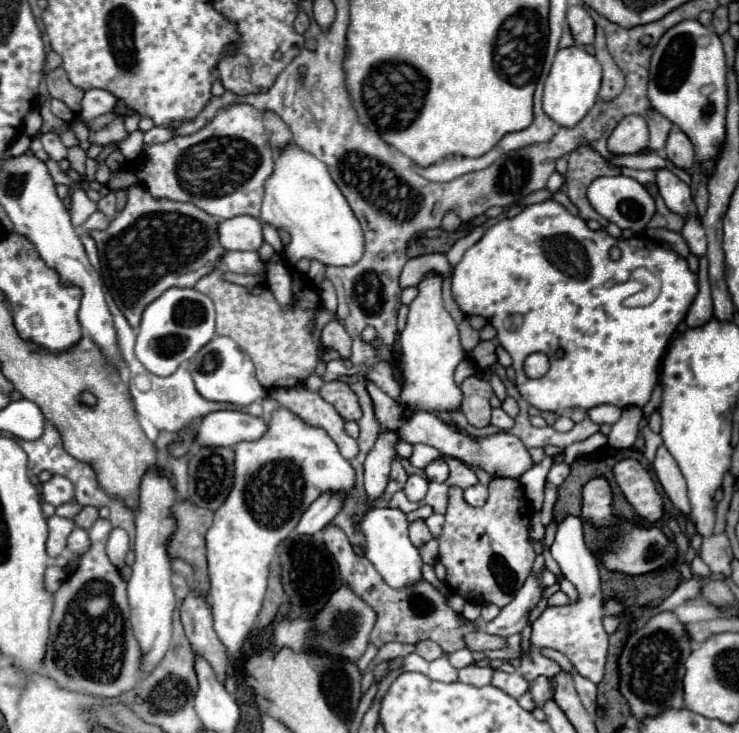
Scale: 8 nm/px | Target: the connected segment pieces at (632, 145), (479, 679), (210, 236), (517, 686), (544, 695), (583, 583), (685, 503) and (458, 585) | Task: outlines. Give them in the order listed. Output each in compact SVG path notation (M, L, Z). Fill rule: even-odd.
M625 116L613 130L607 146L613 154L637 154L649 144L649 128L643 116Z
M467 666L459 670L459 680L473 684L473 686L485 686L491 680L493 670L491 668L479 668L479 666Z
M131 186L127 188L127 206L119 212L119 216L109 224L107 230L95 230L89 232L89 236L95 240L99 258L101 258L101 274L105 280L105 286L109 288L115 304L125 314L131 328L137 328L141 322L143 310L159 298L165 290L177 286L177 288L193 288L195 276L209 274L213 268L217 268L217 262L213 258L223 256L223 246L217 240L217 224L213 216L199 210L195 204L189 202L173 202L173 200L155 200L143 186Z
M497 670L497 672L493 674L491 684L493 684L495 688L507 692L507 694L513 696L513 698L523 696L523 694L527 692L527 688L529 688L529 684L525 682L525 678L523 678L521 674L517 674L517 672L513 672L513 674L505 674L505 672L501 672L501 670Z
M543 676L541 678L535 678L531 682L531 694L533 694L533 700L535 700L537 706L541 706L543 702L547 702L553 696L551 686L549 686L549 680L543 678Z
M567 516L557 526L557 536L551 546L551 554L561 566L563 576L573 582L573 586L579 592L579 602L565 606L548 606L545 612L533 622L533 634L531 644L551 644L551 648L559 652L567 652L567 658L573 662L577 672L595 684L603 680L605 672L605 660L607 660L607 648L609 638L603 630L601 618L603 614L603 596L601 596L601 582L599 582L599 568L593 558L593 554L587 550L583 542L583 528L581 520L575 516Z
M659 446L657 456L653 460L653 470L655 470L655 476L657 476L663 492L669 496L673 506L679 508L683 514L689 514L691 504L689 504L689 496L687 496L685 478L681 474L675 458L667 452L665 446Z
M493 478L489 484L489 500L481 508L469 506L463 498L463 490L457 490L457 486L451 486L443 532L437 538L439 540L439 562L447 568L445 582L449 590L477 604L491 602L491 604L497 604L499 608L507 606L515 598L515 592L523 586L523 582L531 574L531 566L535 562L535 552L533 552L531 538L529 538L531 516L533 516L533 506L525 498L523 488L517 480Z

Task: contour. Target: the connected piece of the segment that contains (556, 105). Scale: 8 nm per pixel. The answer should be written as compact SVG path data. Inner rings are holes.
M581 46L563 48L557 52L551 72L545 80L543 110L547 112L547 116L551 116L551 120L555 120L555 124L563 128L573 128L597 102L599 86L601 86L601 64L595 60L595 56L587 54Z

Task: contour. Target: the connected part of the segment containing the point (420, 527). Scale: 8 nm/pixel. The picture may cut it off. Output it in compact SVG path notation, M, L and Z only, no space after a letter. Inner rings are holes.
M413 520L411 524L409 524L409 536L411 536L411 542L413 542L413 546L423 546L423 544L427 544L433 536L431 536L431 532L429 532L429 528L425 526L425 520Z

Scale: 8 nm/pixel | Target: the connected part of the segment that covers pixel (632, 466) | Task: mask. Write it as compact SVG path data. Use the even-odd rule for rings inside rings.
M627 458L613 466L613 476L625 500L641 518L653 524L663 518L663 498L657 492L647 468L643 468L637 460Z

